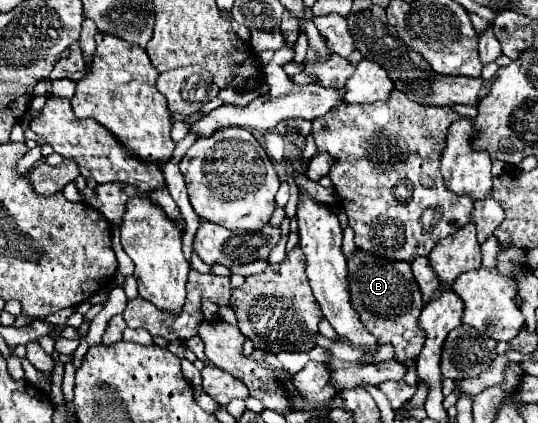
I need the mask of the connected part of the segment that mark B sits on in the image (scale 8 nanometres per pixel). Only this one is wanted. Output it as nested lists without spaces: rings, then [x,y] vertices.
[[[362,250],[348,260],[350,294],[354,308],[358,310],[362,324],[378,338],[380,344],[394,344],[396,360],[418,358],[424,346],[424,334],[418,328],[418,316],[422,312],[422,292],[414,282],[408,262],[386,262]]]

